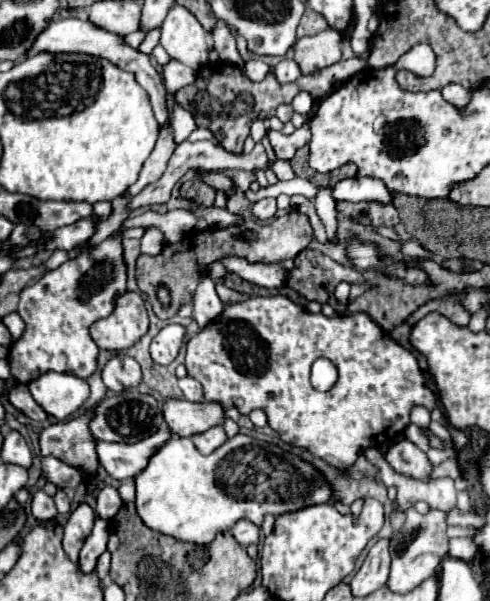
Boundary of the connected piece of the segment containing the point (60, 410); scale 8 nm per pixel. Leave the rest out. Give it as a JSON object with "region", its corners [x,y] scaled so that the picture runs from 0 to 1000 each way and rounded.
{"region":[[[94,619],[57,639],[69,666],[114,699],[147,692],[180,662],[184,649],[176,632],[159,626]]]}

